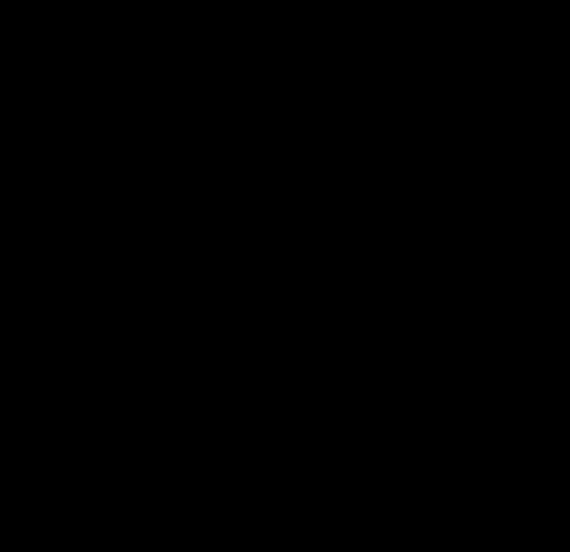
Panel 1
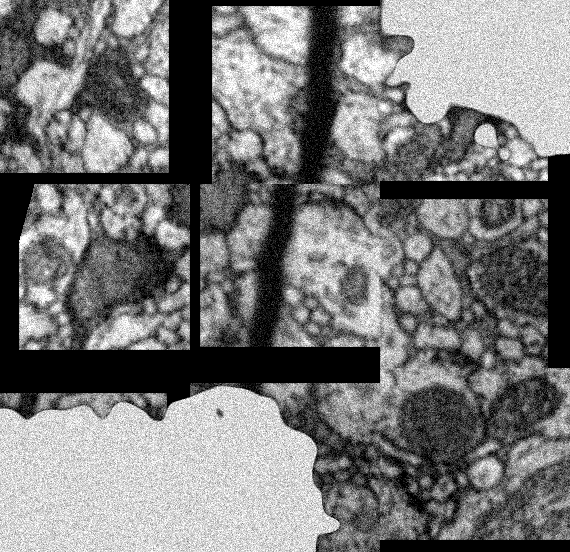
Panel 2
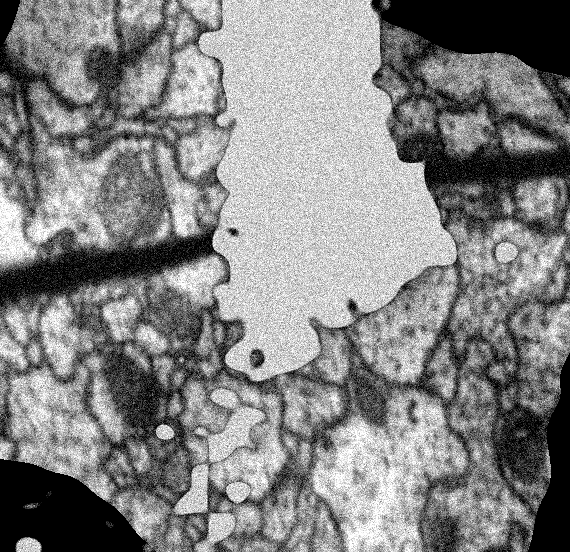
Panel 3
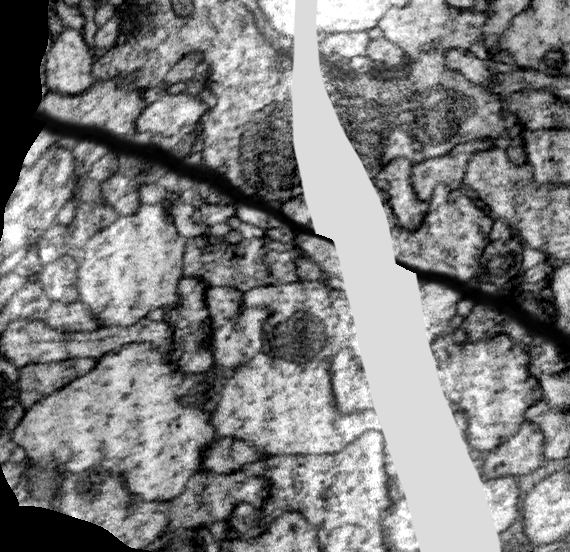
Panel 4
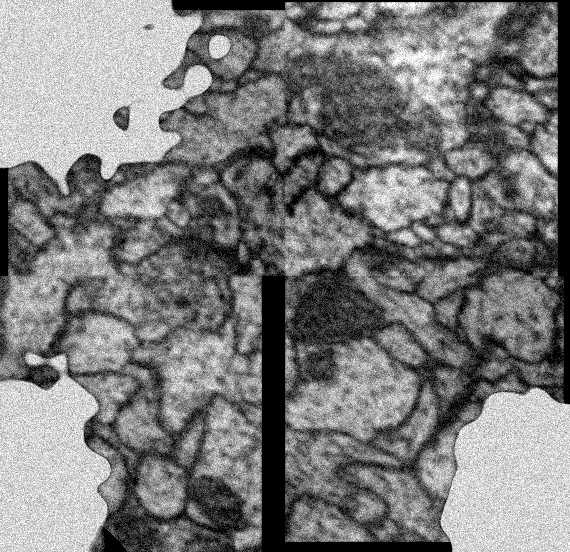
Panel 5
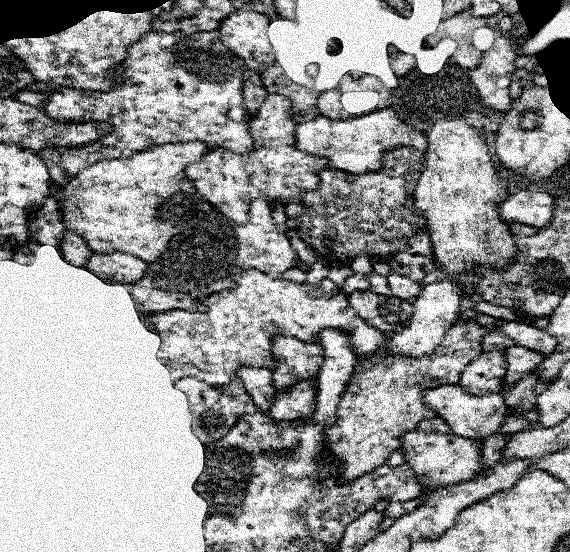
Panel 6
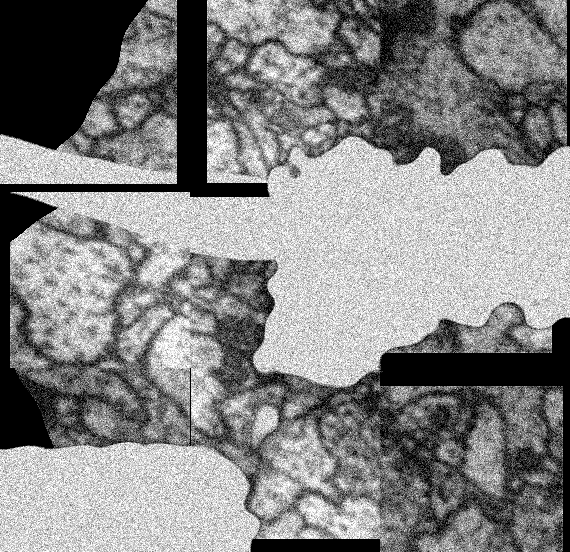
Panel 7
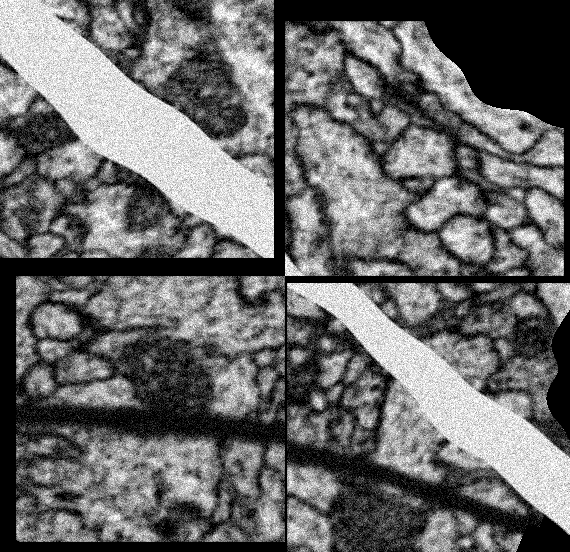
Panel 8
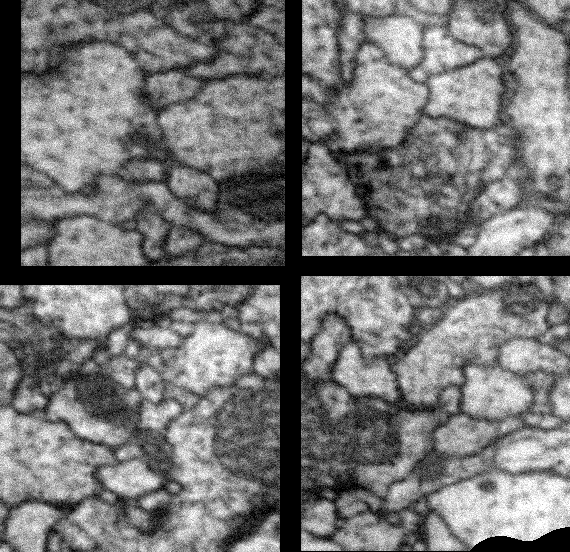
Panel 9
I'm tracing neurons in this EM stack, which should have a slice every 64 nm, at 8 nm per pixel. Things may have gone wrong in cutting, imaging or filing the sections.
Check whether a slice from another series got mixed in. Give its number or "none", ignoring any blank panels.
2

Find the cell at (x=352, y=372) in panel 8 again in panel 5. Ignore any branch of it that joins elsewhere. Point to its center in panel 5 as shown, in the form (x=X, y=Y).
(x=178, y=214)

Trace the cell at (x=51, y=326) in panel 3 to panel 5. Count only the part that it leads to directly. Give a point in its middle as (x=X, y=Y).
(x=510, y=107)

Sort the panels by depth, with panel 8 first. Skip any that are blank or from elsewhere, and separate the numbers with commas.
8, 6, 7, 5, 9, 4, 3

